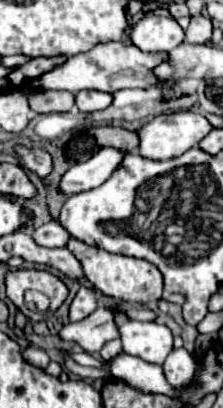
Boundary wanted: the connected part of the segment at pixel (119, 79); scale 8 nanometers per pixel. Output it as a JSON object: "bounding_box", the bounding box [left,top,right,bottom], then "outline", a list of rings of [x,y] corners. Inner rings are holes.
{"bounding_box":[24,43,164,95],"outline":[[[108,43],[108,45],[98,45],[92,51],[78,53],[74,57],[68,57],[68,61],[42,77],[34,79],[28,89],[24,89],[26,95],[34,93],[36,89],[64,89],[70,93],[78,93],[82,89],[96,89],[96,91],[106,91],[114,93],[116,89],[126,89],[126,87],[147,89],[150,85],[156,85],[158,81],[150,73],[154,65],[158,65],[164,57],[158,53],[142,53],[140,49],[126,47],[122,43]]]}

